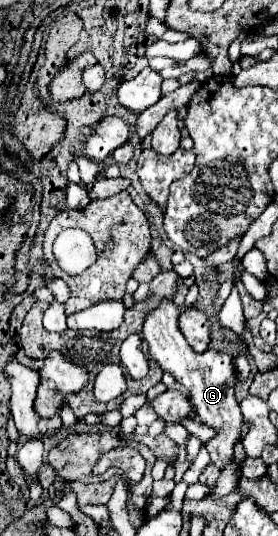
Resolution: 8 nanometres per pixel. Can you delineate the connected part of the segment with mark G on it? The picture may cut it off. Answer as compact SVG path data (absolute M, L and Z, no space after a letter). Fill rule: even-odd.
M162 299L156 309L146 313L142 337L148 341L150 357L164 371L172 373L176 381L180 381L190 391L190 401L200 423L216 431L216 435L210 441L206 441L204 447L208 449L212 463L222 471L230 463L234 463L232 451L242 431L242 413L240 413L238 401L234 399L234 387L236 387L234 363L230 355L220 351L210 349L204 353L194 353L178 329L178 315L180 315L180 309L176 307L176 303L170 299Z

